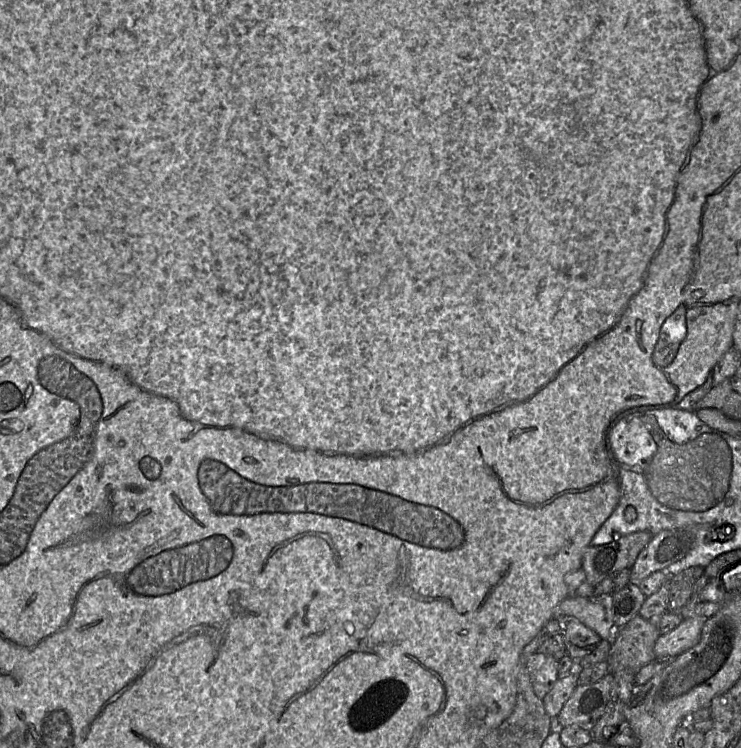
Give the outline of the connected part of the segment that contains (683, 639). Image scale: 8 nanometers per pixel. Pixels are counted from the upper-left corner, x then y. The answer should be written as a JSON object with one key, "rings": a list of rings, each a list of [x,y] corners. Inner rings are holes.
{"rings":[[[705,616],[683,619],[672,631],[661,634],[654,646],[656,659],[672,658],[694,647],[700,640],[707,619]]]}

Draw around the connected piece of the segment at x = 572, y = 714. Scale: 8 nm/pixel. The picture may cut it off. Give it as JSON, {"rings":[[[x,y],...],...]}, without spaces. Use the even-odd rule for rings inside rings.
{"rings":[[[608,673],[593,684],[579,684],[557,716],[562,727],[577,726],[592,732],[611,698],[613,682],[613,674]]]}

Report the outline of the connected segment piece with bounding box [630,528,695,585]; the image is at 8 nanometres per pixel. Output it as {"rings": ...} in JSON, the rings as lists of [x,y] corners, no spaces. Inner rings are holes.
{"rings":[[[684,528],[663,530],[654,535],[630,568],[630,583],[638,585],[650,574],[684,558],[692,548],[694,539],[693,532]]]}

